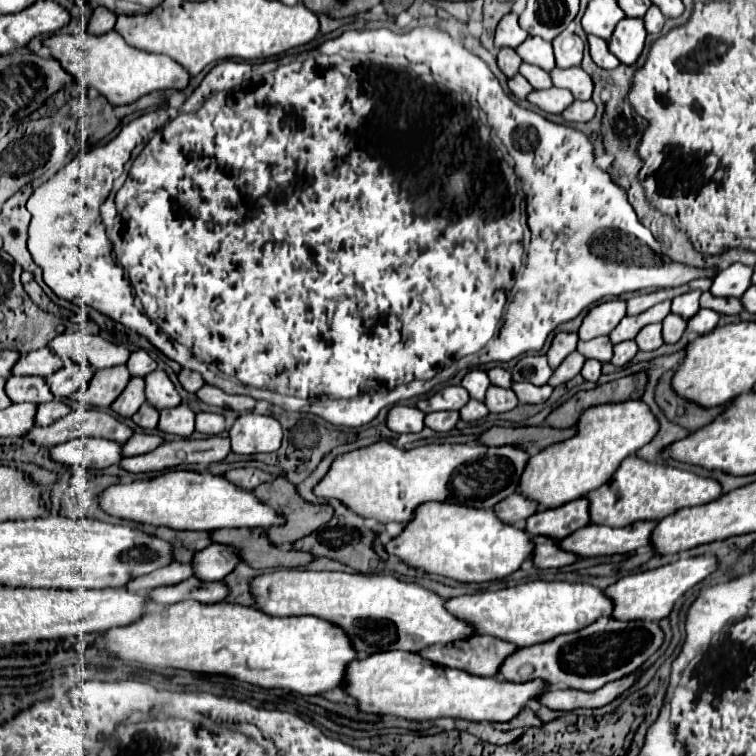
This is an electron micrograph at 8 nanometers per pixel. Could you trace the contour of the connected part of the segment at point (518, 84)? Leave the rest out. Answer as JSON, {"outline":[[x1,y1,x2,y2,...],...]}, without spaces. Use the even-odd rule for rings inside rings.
{"outline":[[517,74,517,78,511,78,509,80,509,88,511,88,511,92,517,96,517,98,527,98,535,88,533,86,529,86,529,82,521,76,521,74]]}

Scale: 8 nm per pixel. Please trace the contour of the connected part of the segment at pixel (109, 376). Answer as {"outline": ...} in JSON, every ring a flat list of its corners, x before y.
{"outline":[[125,366,103,368,95,372,91,384,85,390,79,390,75,398,87,406,109,408,117,400,117,396,125,390,129,380,131,380,131,374]]}

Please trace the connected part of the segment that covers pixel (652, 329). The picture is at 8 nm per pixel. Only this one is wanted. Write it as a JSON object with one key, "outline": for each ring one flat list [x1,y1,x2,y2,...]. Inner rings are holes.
{"outline":[[649,324,645,326,637,338,635,338,639,350,657,350,661,344,663,344,663,338,661,338,661,324]]}

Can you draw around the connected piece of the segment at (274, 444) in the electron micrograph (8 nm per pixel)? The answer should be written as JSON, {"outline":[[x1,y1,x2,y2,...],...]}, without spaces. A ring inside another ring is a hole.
{"outline":[[245,412,233,422,229,438,231,438,231,450,235,454,275,452,281,446,283,428,279,420,273,416]]}

